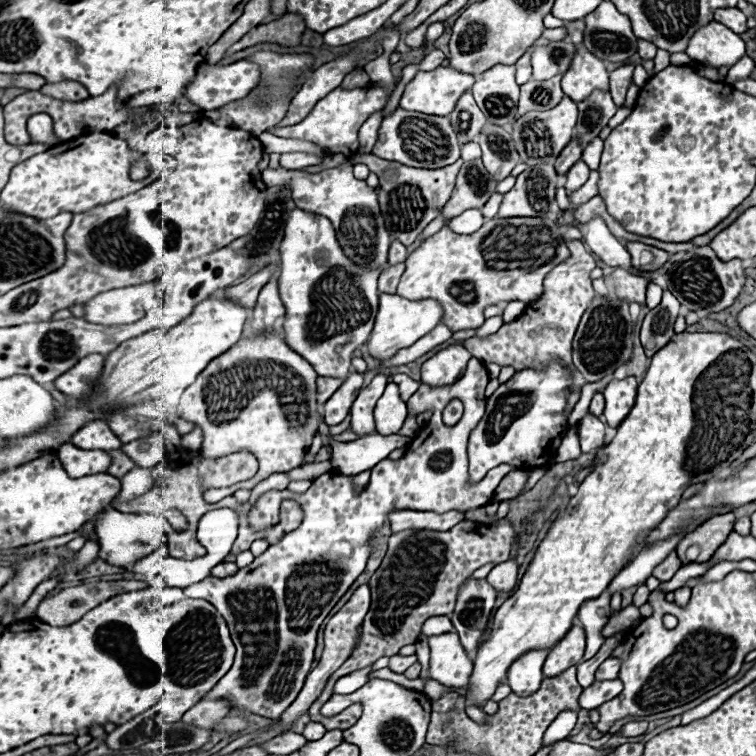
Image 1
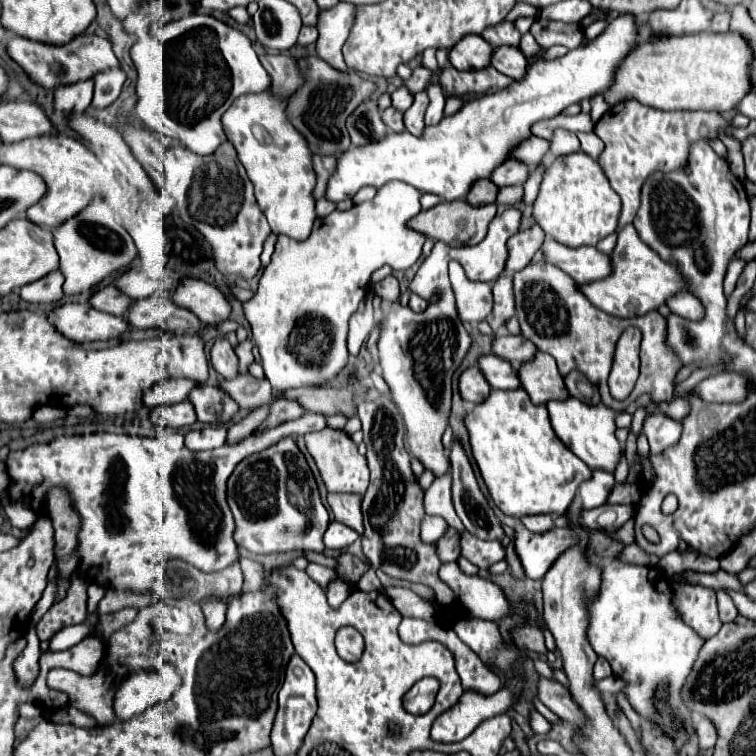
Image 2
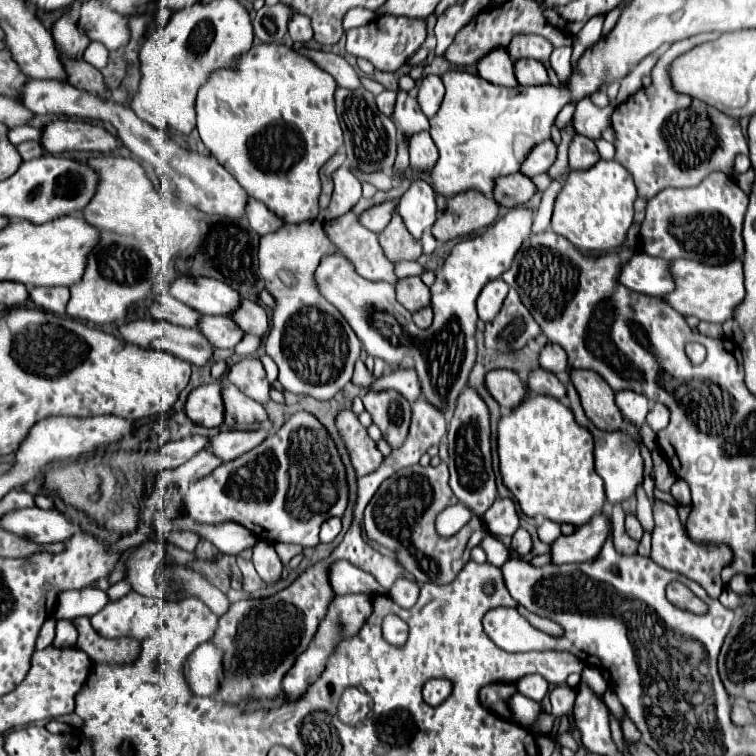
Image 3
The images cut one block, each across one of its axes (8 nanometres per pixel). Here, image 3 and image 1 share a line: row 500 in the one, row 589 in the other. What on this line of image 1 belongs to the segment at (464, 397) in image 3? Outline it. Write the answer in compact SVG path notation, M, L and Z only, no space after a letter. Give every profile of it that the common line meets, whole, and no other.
M468 580L460 586L456 608L452 612L452 624L466 650L476 650L480 646L494 600L496 590L486 580Z

